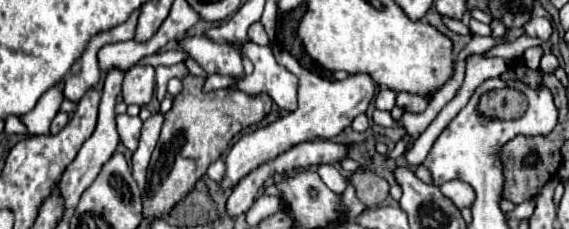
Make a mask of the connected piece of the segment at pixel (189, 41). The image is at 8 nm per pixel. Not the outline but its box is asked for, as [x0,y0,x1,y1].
[180,37,242,77]

